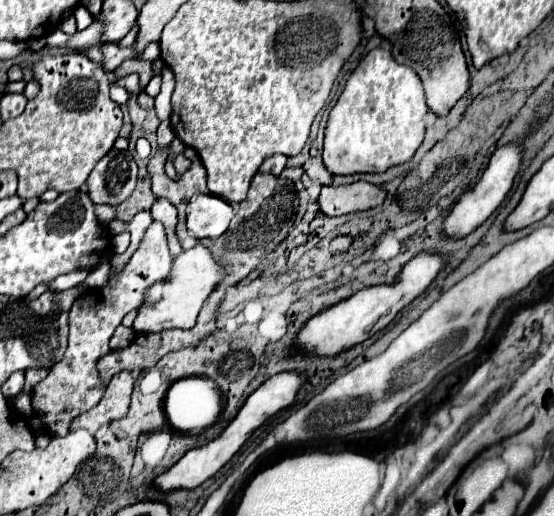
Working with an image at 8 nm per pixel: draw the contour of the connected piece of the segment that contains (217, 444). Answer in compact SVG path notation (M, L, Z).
M279 373L279 375L273 375L271 379L267 379L257 391L253 391L247 397L247 401L239 409L237 417L227 425L227 429L217 439L213 439L211 443L205 443L203 447L189 449L173 467L169 467L165 473L161 473L153 479L153 487L163 491L163 493L169 493L169 491L175 491L175 489L195 489L195 487L199 487L205 479L213 477L241 449L241 445L249 439L249 435L265 419L269 419L277 411L289 407L295 401L295 395L297 395L297 391L303 383L305 383L305 377L299 375L299 373Z

